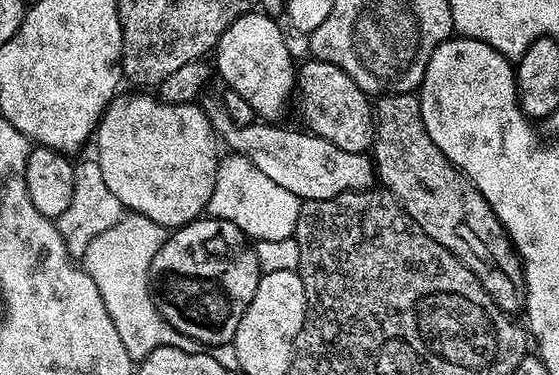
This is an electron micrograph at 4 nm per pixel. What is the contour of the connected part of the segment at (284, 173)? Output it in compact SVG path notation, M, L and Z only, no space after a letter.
M219 98L205 104L205 111L216 137L224 145L227 143L232 153L249 158L249 162L253 162L261 174L277 182L277 186L289 190L289 194L297 194L300 201L324 200L346 192L366 192L376 183L375 165L367 152L341 150L341 146L333 146L333 142L325 138L312 136L298 127L279 128L283 126L275 122L238 124L229 118Z

